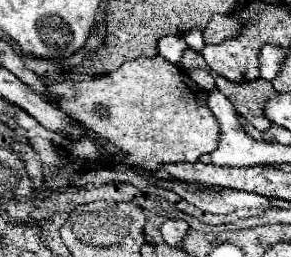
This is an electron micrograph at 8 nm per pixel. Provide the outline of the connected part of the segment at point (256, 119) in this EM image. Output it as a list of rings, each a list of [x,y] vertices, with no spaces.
[[[213,73],[213,79],[217,83],[217,89],[235,105],[237,113],[247,123],[255,125],[259,131],[267,131],[267,127],[271,127],[271,121],[267,121],[261,113],[265,101],[275,93],[269,81],[255,79],[251,83],[231,83],[217,73]]]

